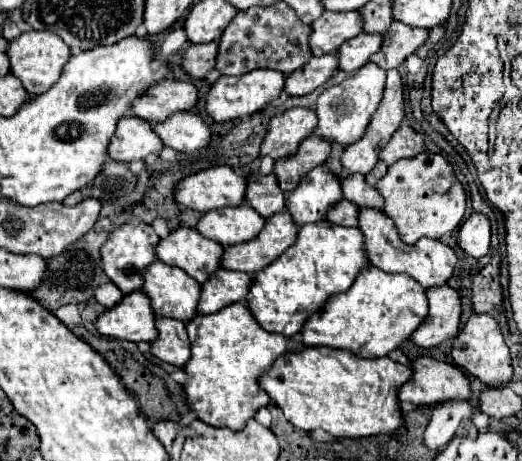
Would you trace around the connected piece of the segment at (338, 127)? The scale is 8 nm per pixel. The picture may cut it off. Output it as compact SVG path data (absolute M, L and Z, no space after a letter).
M366 63L366 67L356 71L354 77L342 81L340 85L326 89L318 97L318 103L316 103L318 127L314 133L318 137L336 141L340 145L352 145L352 143L360 141L372 121L372 115L380 107L380 101L384 95L384 83L386 83L386 71L376 67L374 63Z

